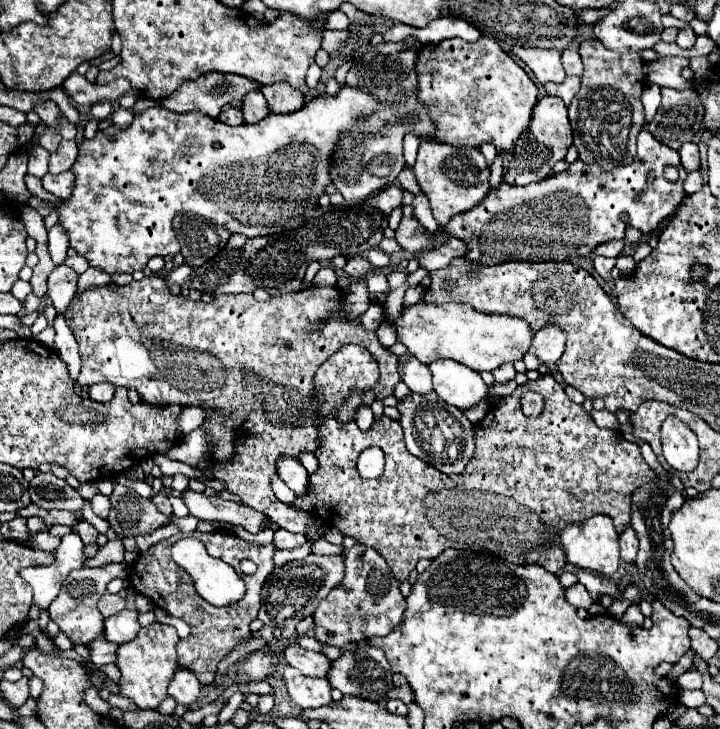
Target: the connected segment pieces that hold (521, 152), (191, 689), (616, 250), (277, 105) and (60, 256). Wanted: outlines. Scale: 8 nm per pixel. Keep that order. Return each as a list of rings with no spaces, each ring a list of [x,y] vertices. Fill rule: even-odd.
[[[551,95],[539,99],[535,105],[535,113],[531,119],[531,129],[529,129],[527,137],[523,137],[523,141],[519,141],[519,145],[515,145],[513,159],[507,167],[505,183],[529,185],[535,181],[543,181],[551,173],[551,167],[565,157],[571,143],[573,143],[571,141],[571,123],[569,123],[567,107],[563,103],[563,99],[551,97]]]
[[[181,667],[175,673],[175,677],[173,677],[173,681],[171,681],[171,685],[169,685],[167,691],[169,691],[171,697],[177,699],[177,703],[191,705],[191,703],[197,701],[199,693],[201,693],[201,683],[197,681],[195,673],[191,673],[189,669]]]
[[[609,241],[607,245],[599,245],[599,249],[595,249],[593,255],[605,255],[605,257],[619,257],[623,255],[625,243],[623,241]]]
[[[263,85],[261,93],[271,113],[293,113],[305,105],[305,97],[297,89],[291,89],[291,85]]]
[[[55,223],[49,229],[49,253],[55,265],[61,265],[67,257],[67,249],[69,249],[69,239],[67,239],[67,231],[63,227],[59,227],[59,223]]]

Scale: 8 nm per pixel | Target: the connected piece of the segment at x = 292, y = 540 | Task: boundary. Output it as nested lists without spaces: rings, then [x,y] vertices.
[[[285,529],[275,531],[277,549],[295,549],[295,547],[301,547],[305,541],[307,541],[307,537],[299,537],[297,533],[293,535],[293,533],[287,533]]]

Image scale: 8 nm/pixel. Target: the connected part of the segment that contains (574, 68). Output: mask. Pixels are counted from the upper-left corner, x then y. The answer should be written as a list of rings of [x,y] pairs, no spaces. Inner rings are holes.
[[[573,47],[565,49],[561,61],[563,61],[563,67],[565,67],[567,75],[577,75],[577,77],[583,75],[583,63],[581,63],[581,57],[579,57],[577,49],[573,49]]]

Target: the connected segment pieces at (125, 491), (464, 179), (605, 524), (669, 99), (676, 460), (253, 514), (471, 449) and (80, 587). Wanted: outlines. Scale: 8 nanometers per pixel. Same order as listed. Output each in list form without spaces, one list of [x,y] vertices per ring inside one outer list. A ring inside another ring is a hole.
[[[113,481],[111,513],[107,517],[111,529],[121,535],[145,535],[167,525],[171,519],[157,511],[151,499],[145,499],[129,487]]]
[[[423,139],[413,169],[439,225],[447,225],[453,215],[473,209],[489,193],[489,167],[479,149],[451,149],[451,145],[435,145]]]
[[[593,515],[591,519],[587,519],[581,525],[567,525],[567,529],[561,531],[561,545],[567,553],[567,561],[575,567],[581,569],[589,569],[595,571],[599,575],[613,575],[619,565],[621,565],[621,557],[619,557],[619,543],[617,543],[617,533],[613,527],[611,517],[607,515]]]
[[[663,87],[663,101],[657,115],[647,123],[647,131],[663,145],[679,149],[703,125],[703,107],[695,97],[695,89],[675,91]]]
[[[670,415],[661,426],[663,457],[675,471],[693,471],[699,463],[699,445],[694,432]]]
[[[187,489],[181,497],[189,507],[189,513],[201,521],[233,523],[233,525],[241,525],[249,533],[261,533],[267,529],[267,523],[271,523],[271,519],[265,513],[259,513],[257,509],[245,503],[223,501],[217,495],[207,497],[205,493],[195,493],[191,489]]]
[[[433,391],[427,395],[411,393],[405,401],[399,401],[397,409],[401,411],[399,423],[405,433],[407,449],[415,457],[423,459],[445,475],[463,473],[475,453],[475,425],[463,413],[459,413],[459,409],[447,405]]]
[[[107,563],[103,567],[85,567],[85,569],[79,569],[79,571],[73,571],[67,575],[67,579],[63,581],[61,593],[49,607],[49,615],[73,643],[89,643],[103,635],[105,619],[103,619],[101,611],[97,609],[97,601],[105,593],[107,583],[117,577],[127,577],[125,563]]]

